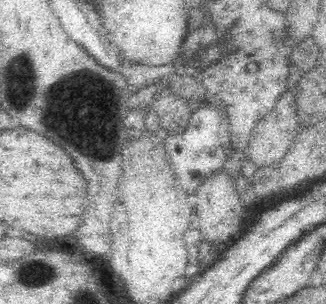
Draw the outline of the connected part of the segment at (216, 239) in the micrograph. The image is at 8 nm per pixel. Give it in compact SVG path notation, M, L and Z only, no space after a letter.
M224 167L215 173L212 173L208 180L204 180L193 196L195 220L200 222L200 230L197 234L204 236L208 241L218 246L225 245L239 236L244 228L244 206L234 188L234 180L230 175L230 170Z

